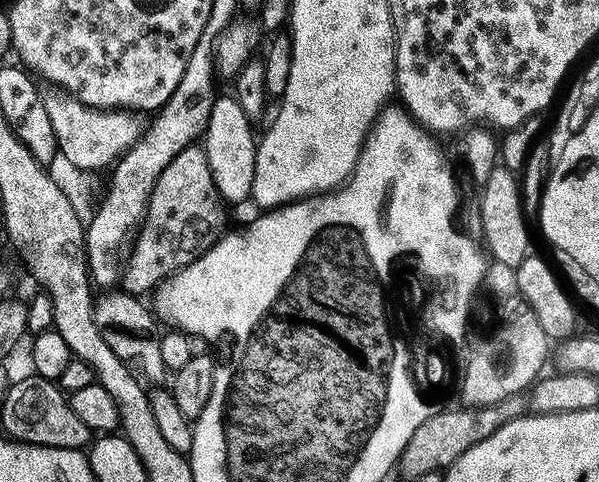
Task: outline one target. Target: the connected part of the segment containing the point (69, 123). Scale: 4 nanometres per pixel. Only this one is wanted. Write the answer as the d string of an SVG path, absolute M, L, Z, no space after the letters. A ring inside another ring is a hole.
M49 89L49 93L43 95L46 113L50 116L53 124L54 136L57 137L57 148L62 156L74 164L75 167L91 172L98 170L107 171L119 162L120 157L142 137L142 126L135 113L126 110L95 110L93 106L83 106L82 103L73 98L71 94L61 92L59 89Z

